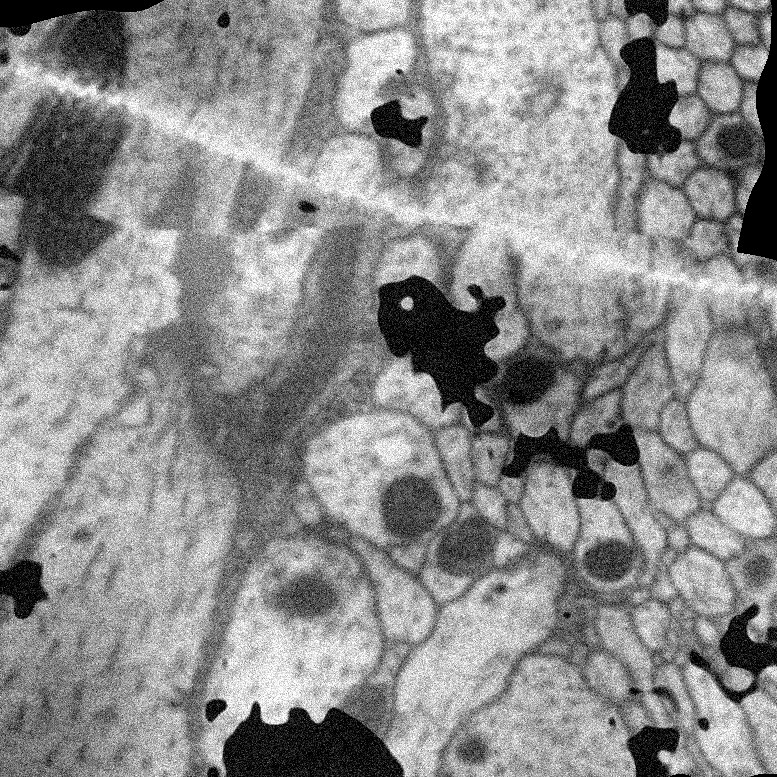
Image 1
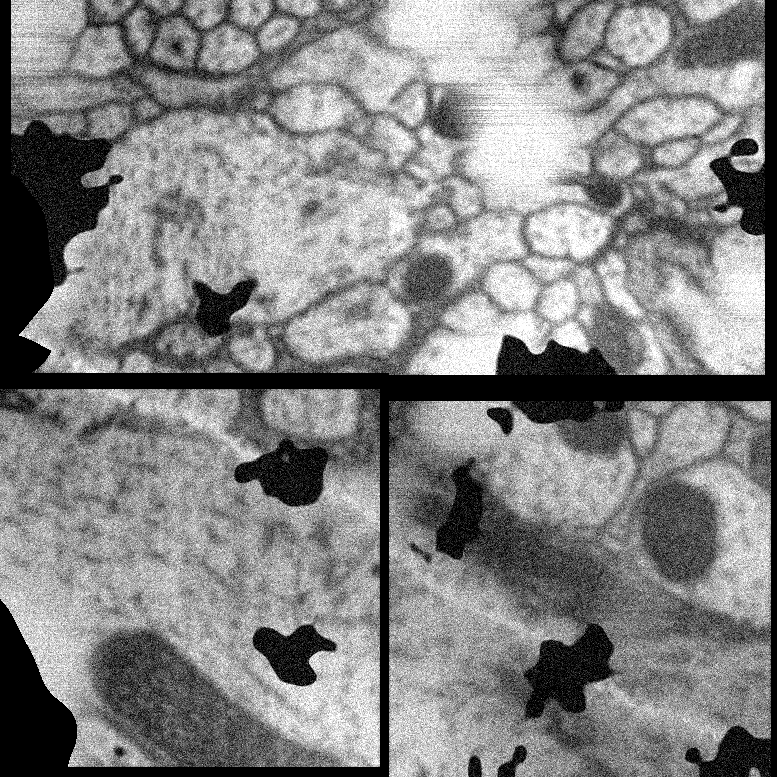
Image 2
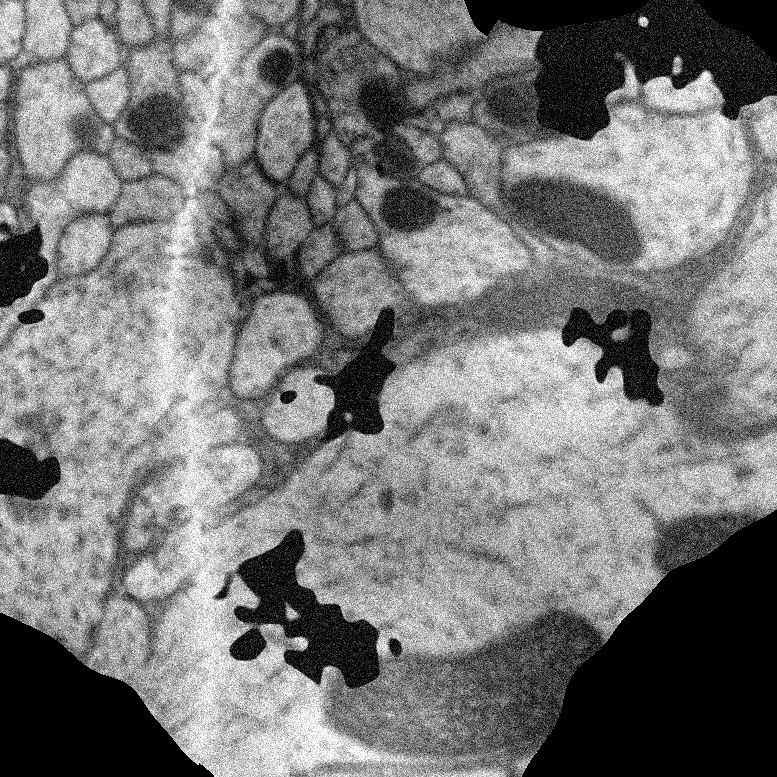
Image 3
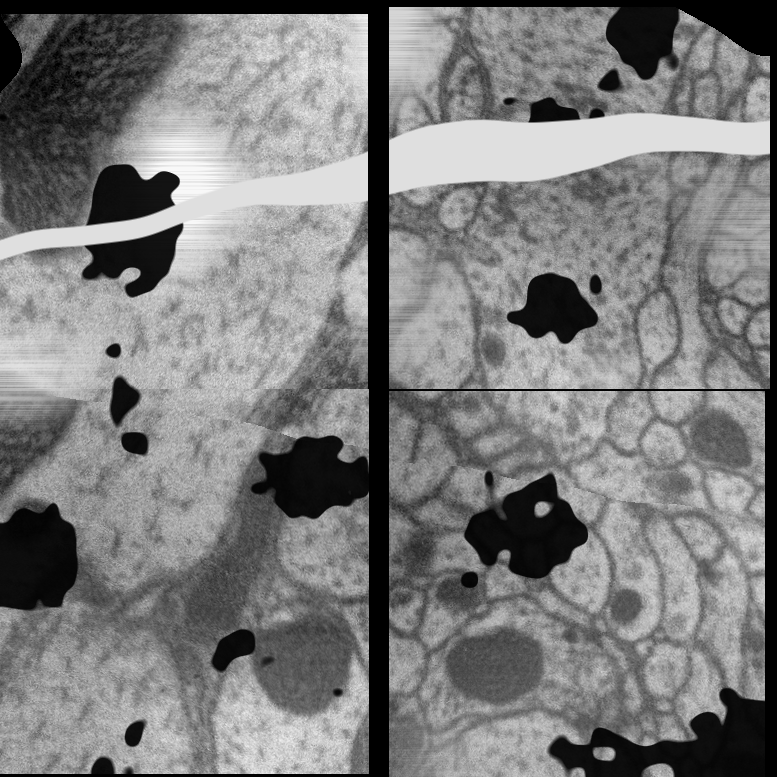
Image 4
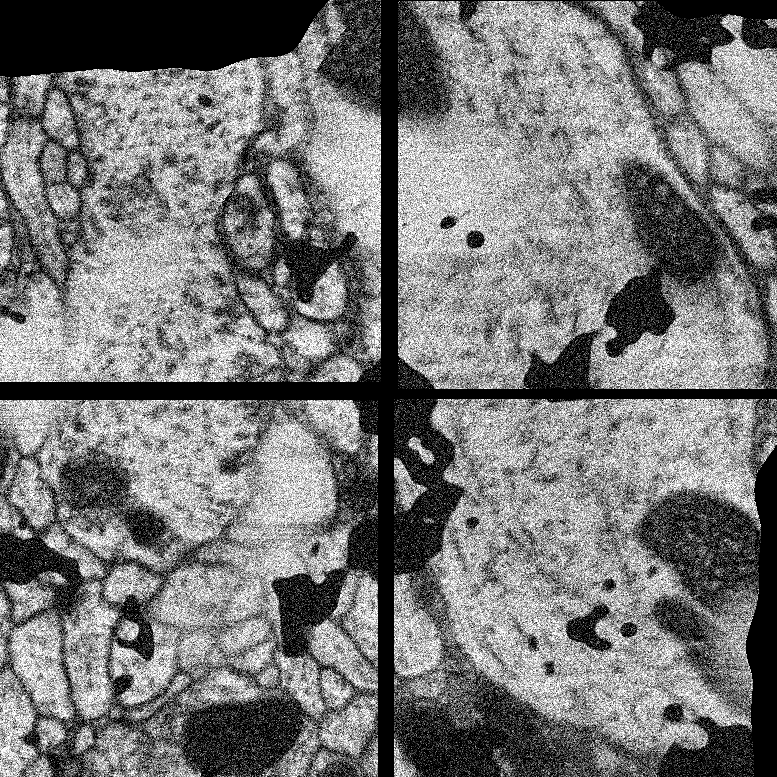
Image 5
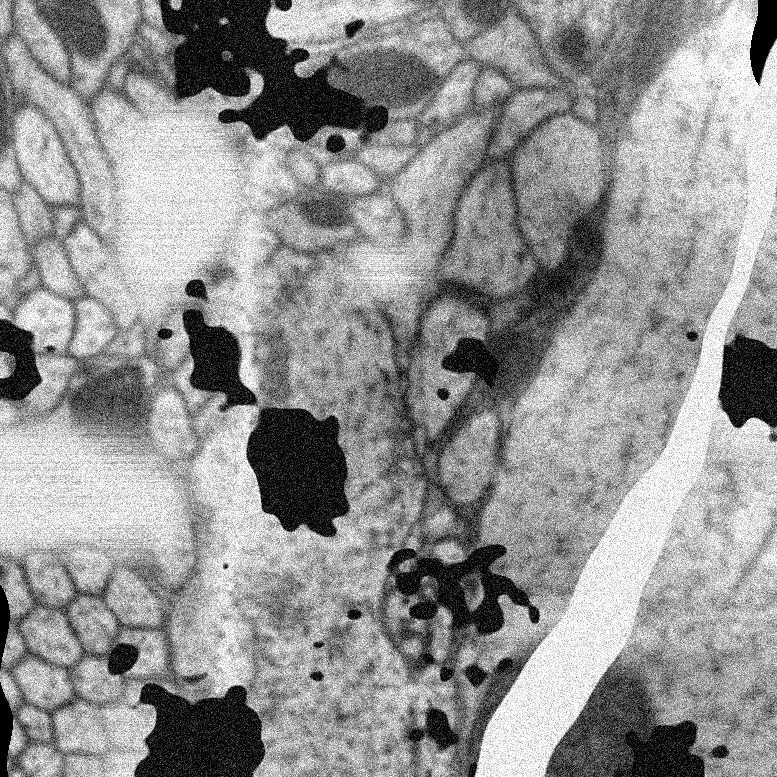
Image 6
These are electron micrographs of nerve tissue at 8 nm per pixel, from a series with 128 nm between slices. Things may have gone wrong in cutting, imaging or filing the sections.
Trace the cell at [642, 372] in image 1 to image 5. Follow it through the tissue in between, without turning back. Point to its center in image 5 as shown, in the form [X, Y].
[35, 502]

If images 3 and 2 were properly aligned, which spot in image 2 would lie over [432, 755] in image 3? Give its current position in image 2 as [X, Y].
[143, 737]

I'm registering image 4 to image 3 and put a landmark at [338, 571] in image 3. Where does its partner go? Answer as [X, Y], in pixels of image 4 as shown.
[264, 99]

